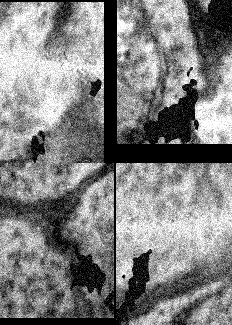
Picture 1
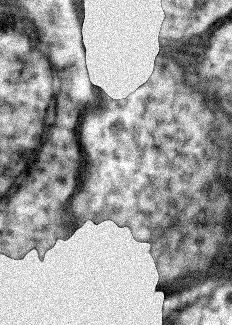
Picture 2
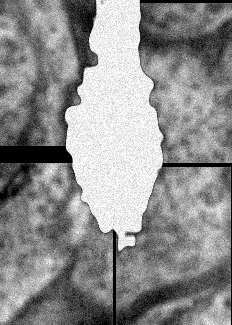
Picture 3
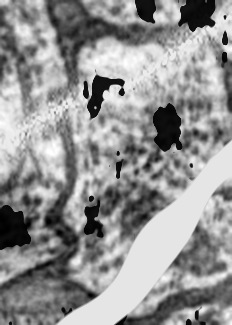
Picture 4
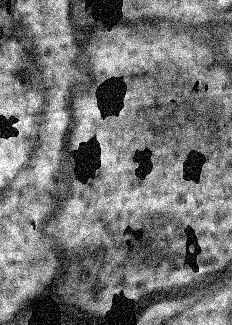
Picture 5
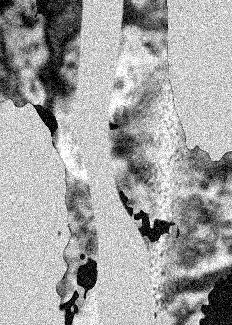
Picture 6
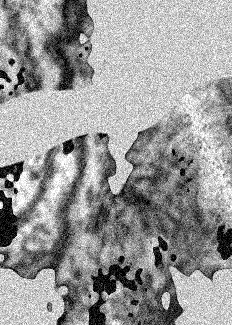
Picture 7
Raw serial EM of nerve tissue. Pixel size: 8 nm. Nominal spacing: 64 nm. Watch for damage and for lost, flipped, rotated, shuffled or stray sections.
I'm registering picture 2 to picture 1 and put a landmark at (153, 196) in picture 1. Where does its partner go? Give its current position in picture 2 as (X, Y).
(163, 193)

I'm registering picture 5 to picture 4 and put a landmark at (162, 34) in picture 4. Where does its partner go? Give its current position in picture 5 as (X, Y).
(182, 34)

